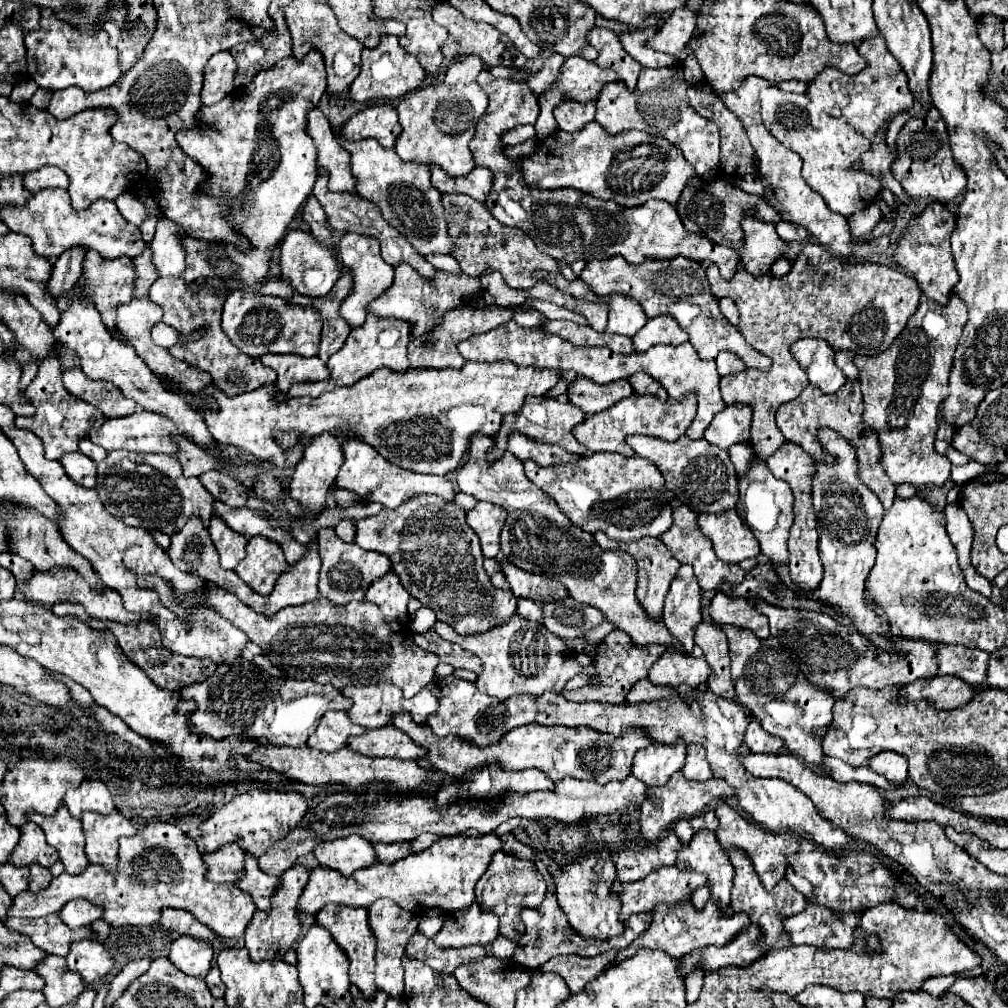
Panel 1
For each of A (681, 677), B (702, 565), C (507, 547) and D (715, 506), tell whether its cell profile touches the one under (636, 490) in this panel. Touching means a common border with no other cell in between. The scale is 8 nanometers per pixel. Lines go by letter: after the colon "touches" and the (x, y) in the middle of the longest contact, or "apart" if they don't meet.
A: apart
B: touches (672, 518)
C: touches (554, 501)
D: touches (659, 472)

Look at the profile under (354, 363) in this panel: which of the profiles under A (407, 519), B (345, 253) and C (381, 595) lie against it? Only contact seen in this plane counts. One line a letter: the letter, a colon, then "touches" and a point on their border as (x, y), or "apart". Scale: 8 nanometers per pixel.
A: apart
B: touches (362, 324)
C: apart

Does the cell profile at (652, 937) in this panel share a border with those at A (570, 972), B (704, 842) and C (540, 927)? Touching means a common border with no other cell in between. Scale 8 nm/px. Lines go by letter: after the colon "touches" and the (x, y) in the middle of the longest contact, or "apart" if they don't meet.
A: touches (613, 957)
B: touches (717, 907)
C: touches (640, 934)

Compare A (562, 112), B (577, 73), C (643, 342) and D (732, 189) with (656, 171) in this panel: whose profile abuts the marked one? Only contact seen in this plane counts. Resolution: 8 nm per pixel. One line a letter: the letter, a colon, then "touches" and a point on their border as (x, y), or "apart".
A: touches (574, 132)
B: touches (547, 136)
C: apart
D: touches (681, 192)

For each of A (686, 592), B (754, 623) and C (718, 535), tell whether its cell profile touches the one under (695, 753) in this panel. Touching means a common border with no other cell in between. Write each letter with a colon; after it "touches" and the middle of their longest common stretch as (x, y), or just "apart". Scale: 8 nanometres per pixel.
A: apart
B: apart
C: apart

